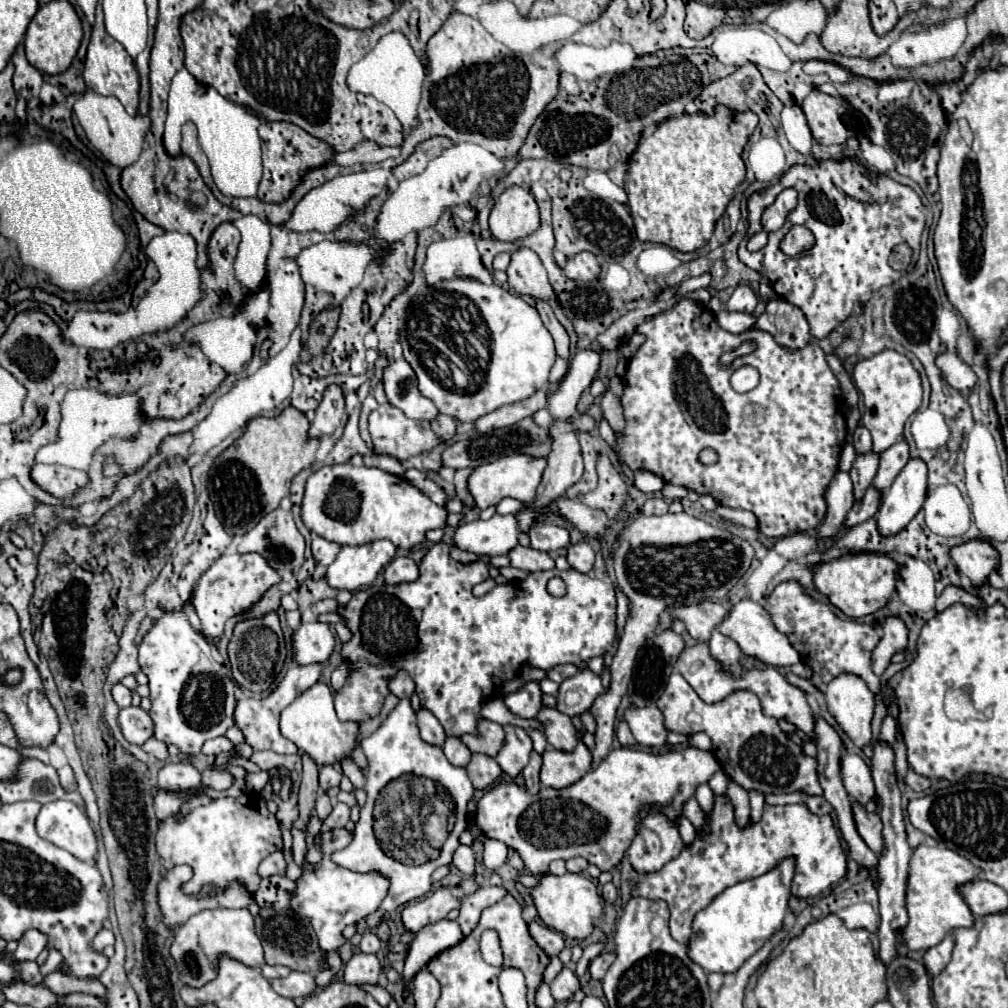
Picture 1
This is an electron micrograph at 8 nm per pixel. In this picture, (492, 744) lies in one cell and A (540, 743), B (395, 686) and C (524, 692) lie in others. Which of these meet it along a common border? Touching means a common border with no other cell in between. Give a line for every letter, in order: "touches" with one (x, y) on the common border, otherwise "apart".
A: apart
B: apart
C: apart

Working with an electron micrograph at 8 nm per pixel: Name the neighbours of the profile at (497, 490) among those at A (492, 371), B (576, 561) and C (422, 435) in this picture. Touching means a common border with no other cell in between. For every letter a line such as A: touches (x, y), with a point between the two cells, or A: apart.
A: apart
B: apart
C: apart

